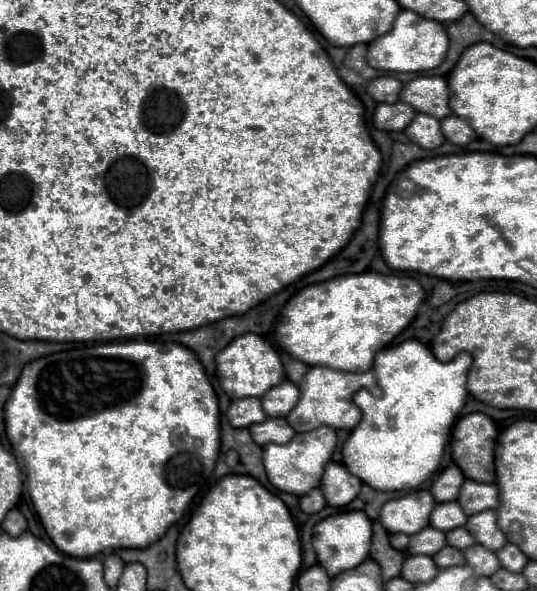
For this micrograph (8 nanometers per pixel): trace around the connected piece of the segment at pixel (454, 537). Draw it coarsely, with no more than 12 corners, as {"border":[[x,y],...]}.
{"border":[[466,528],[446,532],[446,540],[454,548],[468,548],[474,538]]}

